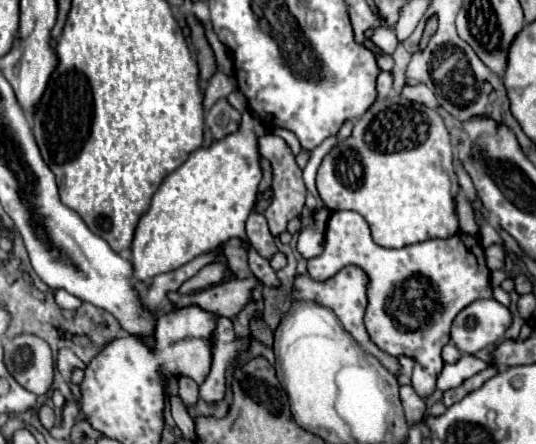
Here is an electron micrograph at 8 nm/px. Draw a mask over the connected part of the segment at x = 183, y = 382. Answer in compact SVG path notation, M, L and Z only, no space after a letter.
M184 374L178 378L178 382L180 382L180 392L178 392L178 396L182 398L182 402L184 402L186 406L196 404L196 400L198 400L198 384L196 384L192 378L184 376Z

